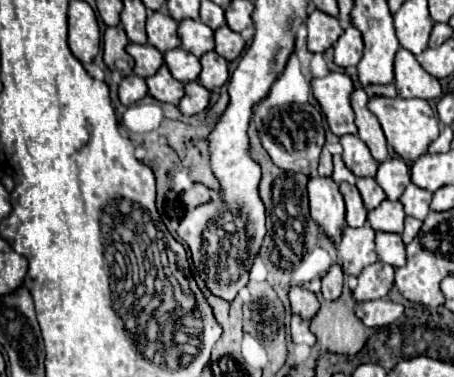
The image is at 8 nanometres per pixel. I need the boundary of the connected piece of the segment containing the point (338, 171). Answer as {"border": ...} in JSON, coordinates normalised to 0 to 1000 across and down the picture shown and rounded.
{"border":[[[736,414],[736,451],[731,451],[731,477],[736,483],[767,483],[767,488],[780,488],[784,483],[784,467],[762,446],[762,435],[753,430],[749,414]]]}

